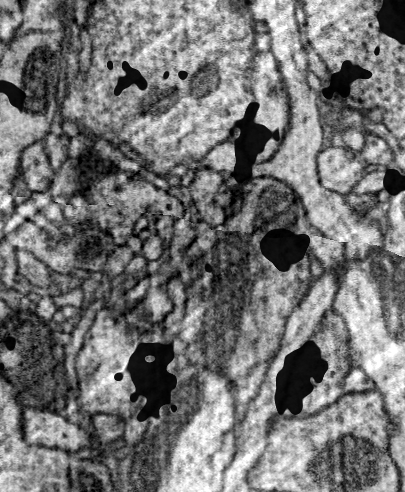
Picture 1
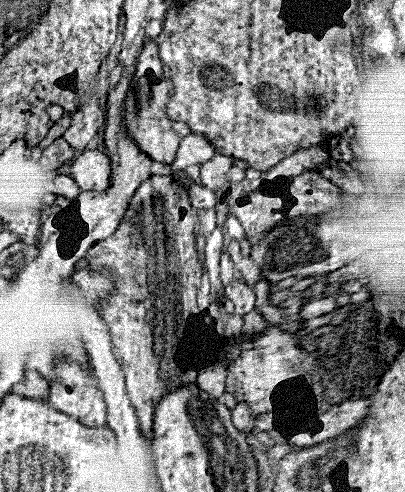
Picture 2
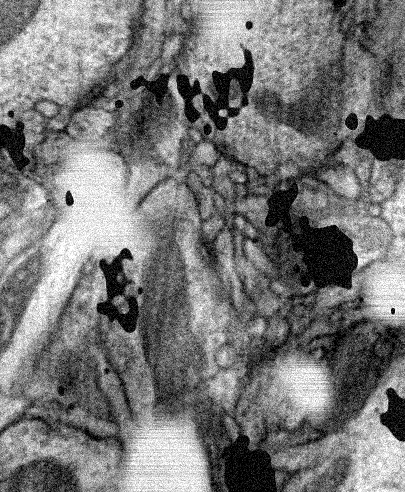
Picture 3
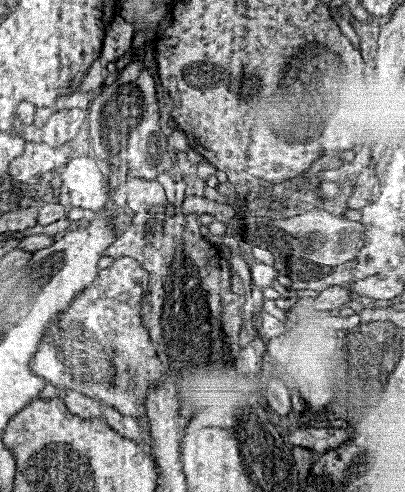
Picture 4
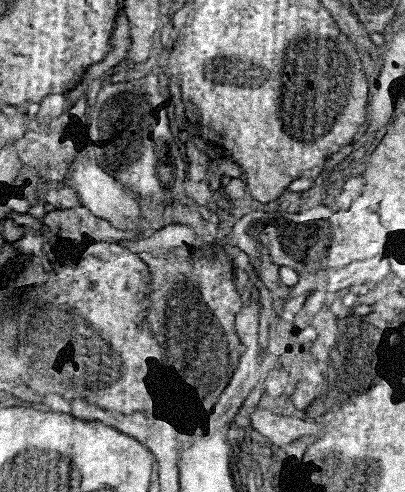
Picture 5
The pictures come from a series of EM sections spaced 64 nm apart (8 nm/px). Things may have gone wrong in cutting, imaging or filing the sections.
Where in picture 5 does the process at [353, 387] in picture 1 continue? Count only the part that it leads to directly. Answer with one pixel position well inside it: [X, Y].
[81, 410]

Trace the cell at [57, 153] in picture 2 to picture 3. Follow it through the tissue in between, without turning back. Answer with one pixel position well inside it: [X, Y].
[59, 147]

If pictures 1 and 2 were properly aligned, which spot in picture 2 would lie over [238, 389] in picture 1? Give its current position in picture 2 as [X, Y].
[149, 396]

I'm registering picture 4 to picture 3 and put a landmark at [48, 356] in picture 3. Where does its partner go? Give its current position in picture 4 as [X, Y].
[65, 334]

